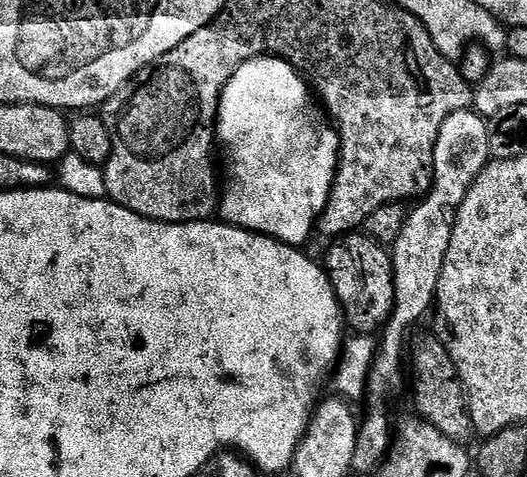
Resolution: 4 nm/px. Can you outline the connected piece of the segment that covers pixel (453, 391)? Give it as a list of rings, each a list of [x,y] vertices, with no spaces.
[[[431,335],[416,349],[416,354],[410,357],[410,373],[416,376],[412,385],[412,397],[416,400],[416,409],[423,420],[429,421],[446,439],[459,443],[468,443],[474,437],[472,420],[468,414],[468,399],[464,388],[456,378],[454,359],[450,359],[448,348],[440,342],[439,336]]]

